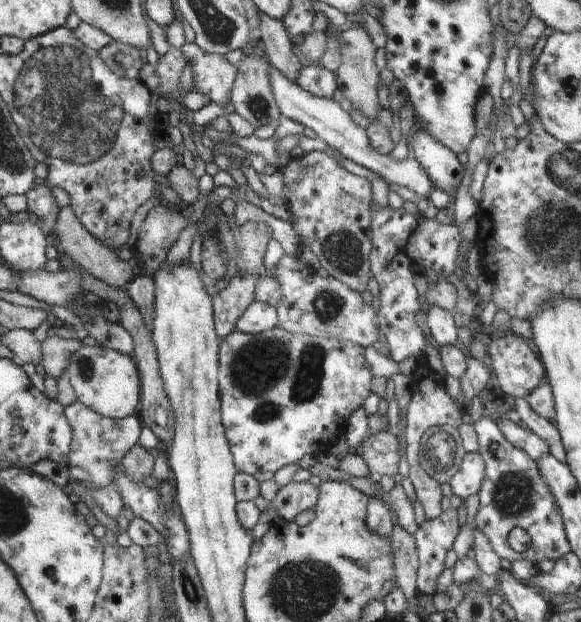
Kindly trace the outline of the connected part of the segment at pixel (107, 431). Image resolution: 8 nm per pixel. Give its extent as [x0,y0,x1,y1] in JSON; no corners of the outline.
[64,400,143,490]

